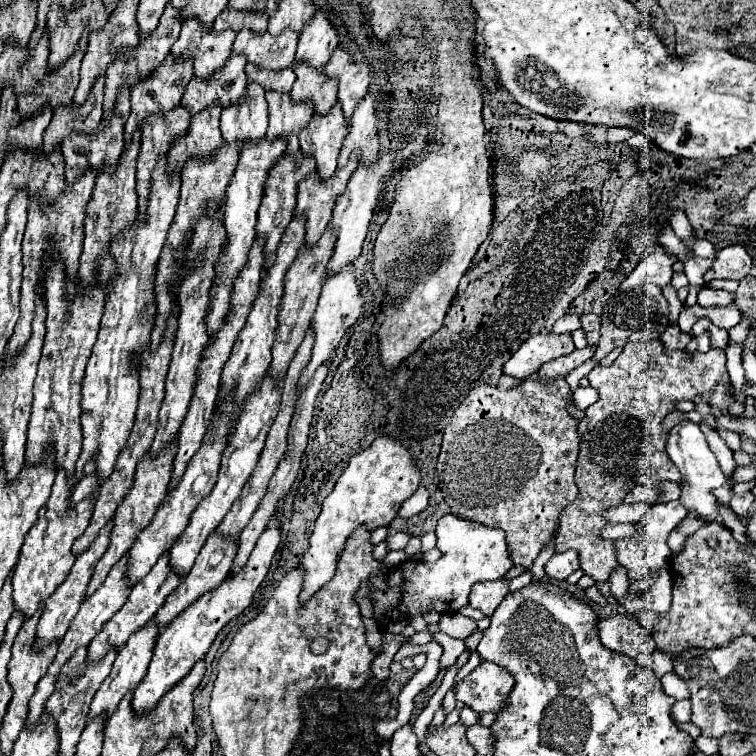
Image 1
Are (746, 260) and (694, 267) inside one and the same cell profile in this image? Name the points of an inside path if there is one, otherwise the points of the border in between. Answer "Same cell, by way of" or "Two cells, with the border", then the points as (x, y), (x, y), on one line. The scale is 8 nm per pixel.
Two cells, with the border (706, 282), (706, 280), (704, 279), (704, 273), (706, 273), (706, 271), (708, 271), (708, 269), (712, 267), (713, 262)

